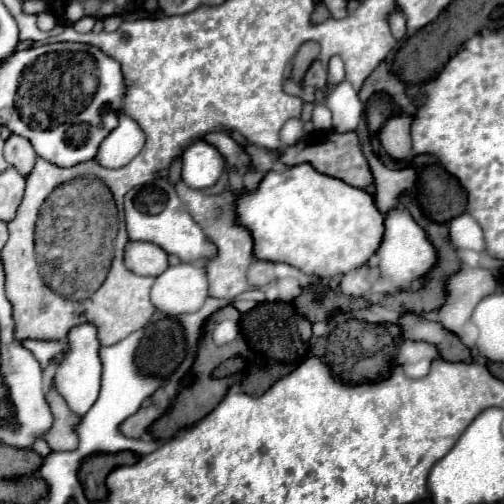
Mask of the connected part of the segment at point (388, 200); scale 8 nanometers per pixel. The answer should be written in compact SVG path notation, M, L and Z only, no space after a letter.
M361 121L359 129L357 129L357 135L359 135L359 141L361 141L361 149L367 157L367 163L371 167L371 173L373 173L373 185L375 185L375 193L373 193L373 199L375 199L375 205L381 213L387 213L391 207L397 205L397 199L399 195L407 189L407 187L413 187L415 185L415 171L413 167L403 167L403 169L387 169L377 157L375 153L371 151L371 133L369 133L369 127L367 127L367 121Z

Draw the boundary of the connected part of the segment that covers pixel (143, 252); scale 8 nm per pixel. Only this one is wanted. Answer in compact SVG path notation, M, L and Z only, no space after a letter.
M129 241L125 245L125 267L137 275L161 275L167 269L167 253L155 243Z

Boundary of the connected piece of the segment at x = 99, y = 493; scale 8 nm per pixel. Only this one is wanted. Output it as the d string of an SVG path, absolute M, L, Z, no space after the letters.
M131 451L99 453L99 455L87 457L79 467L79 481L89 501L97 503L107 499L107 487L105 487L107 473L121 465L133 465L135 461L137 461L137 455Z

